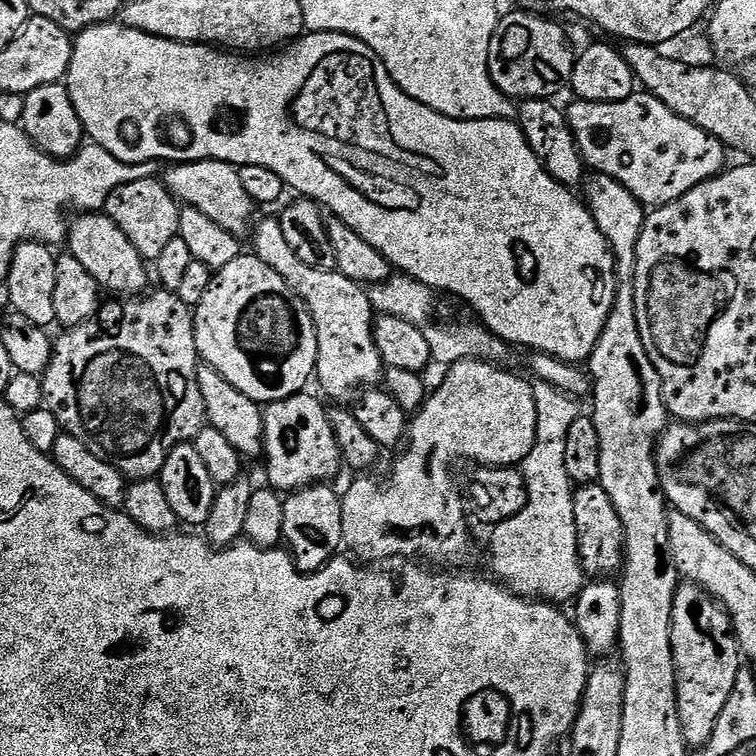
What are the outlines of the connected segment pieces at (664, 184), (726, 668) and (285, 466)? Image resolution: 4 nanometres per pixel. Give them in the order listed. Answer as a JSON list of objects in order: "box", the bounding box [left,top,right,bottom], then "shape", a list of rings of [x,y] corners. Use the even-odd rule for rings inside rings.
[{"box":[566,90,725,209],"shape":[[[637,90],[630,98],[613,104],[595,104],[589,100],[576,100],[572,105],[567,105],[566,111],[576,144],[584,156],[585,165],[593,173],[609,176],[622,186],[626,186],[626,190],[630,190],[630,194],[634,194],[634,198],[638,203],[643,204],[645,209],[666,206],[682,198],[682,194],[694,190],[694,186],[712,180],[725,171],[725,144],[706,130],[700,129],[694,122],[676,116],[674,110],[668,109],[662,101],[648,91]]]},{"box":[672,583,742,750],"shape":[[[681,583],[674,594],[672,653],[682,734],[689,749],[699,750],[710,742],[714,726],[718,726],[726,702],[730,702],[734,678],[742,670],[742,653],[728,612],[696,584]]]},{"box":[262,395,342,494],"shape":[[[308,395],[291,396],[263,409],[262,456],[268,459],[267,483],[284,494],[313,487],[317,482],[332,482],[342,469],[338,438],[334,438],[328,408]]]}]

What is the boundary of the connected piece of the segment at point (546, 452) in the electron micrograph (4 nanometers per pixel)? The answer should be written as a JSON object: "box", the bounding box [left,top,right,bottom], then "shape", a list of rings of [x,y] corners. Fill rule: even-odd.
{"box":[491,383,586,606],"shape":[[[533,383],[532,393],[538,410],[538,430],[534,450],[526,454],[522,465],[528,501],[522,514],[491,529],[492,568],[499,583],[515,596],[564,606],[567,600],[575,601],[586,585],[574,522],[574,485],[570,474],[566,474],[566,434],[582,415],[582,408],[573,397],[549,384]]]}

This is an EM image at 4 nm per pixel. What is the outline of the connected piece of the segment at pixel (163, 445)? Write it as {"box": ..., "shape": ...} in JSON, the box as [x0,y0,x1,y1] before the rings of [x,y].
{"box":[42,291,206,481],"shape":[[[149,291],[147,294],[141,294],[135,298],[109,299],[112,301],[109,304],[108,301],[101,303],[96,310],[96,315],[91,316],[86,322],[61,331],[59,333],[61,336],[55,337],[50,366],[44,371],[42,377],[44,381],[44,407],[50,410],[50,414],[54,414],[54,418],[58,418],[61,429],[67,435],[78,438],[78,442],[84,443],[94,454],[98,454],[98,458],[102,458],[102,462],[110,462],[110,466],[117,468],[129,481],[151,480],[159,477],[169,454],[178,445],[195,441],[196,435],[206,427],[204,399],[202,398],[202,390],[198,386],[198,357],[196,354],[196,339],[194,338],[196,321],[193,309],[187,308],[176,297],[175,292],[155,291]]]}

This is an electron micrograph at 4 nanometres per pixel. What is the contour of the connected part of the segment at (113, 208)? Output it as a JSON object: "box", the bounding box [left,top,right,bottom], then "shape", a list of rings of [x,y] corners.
{"box":[103,178,181,262],"shape":[[[160,178],[123,184],[114,190],[114,194],[110,194],[103,207],[118,230],[122,230],[122,234],[134,242],[134,250],[138,250],[138,254],[148,262],[155,262],[158,254],[162,254],[162,249],[180,235],[180,210],[181,205],[168,189],[167,183]]]}

